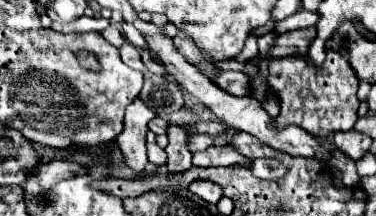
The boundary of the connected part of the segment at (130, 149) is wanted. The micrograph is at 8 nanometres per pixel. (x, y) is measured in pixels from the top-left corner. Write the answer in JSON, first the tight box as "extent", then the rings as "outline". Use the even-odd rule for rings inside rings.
{"extent":[118,96,156,172],"outline":[[[140,96],[134,98],[134,102],[126,108],[124,130],[118,136],[118,146],[126,158],[126,164],[136,172],[142,172],[148,162],[144,138],[148,132],[148,122],[154,116],[156,114],[152,110],[148,110],[148,106],[144,106],[144,102],[140,102]]]}

